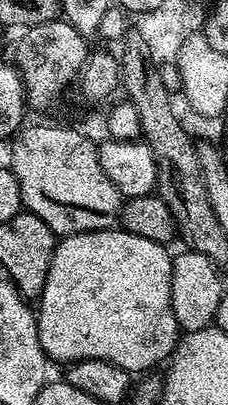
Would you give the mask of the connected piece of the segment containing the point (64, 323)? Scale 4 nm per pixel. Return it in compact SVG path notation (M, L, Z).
M107 229L104 231L85 231L68 235L57 240L52 257L52 265L48 269L48 277L44 281L44 289L36 303L36 314L38 316L38 336L40 345L44 349L47 360L54 359L61 365L69 365L78 362L79 359L95 359L96 361L108 361L120 369L131 373L146 373L157 363L165 364L174 353L180 338L180 328L176 317L172 313L172 258L171 252L166 252L167 248L156 241L148 241L148 237L136 237L132 233L121 229Z

